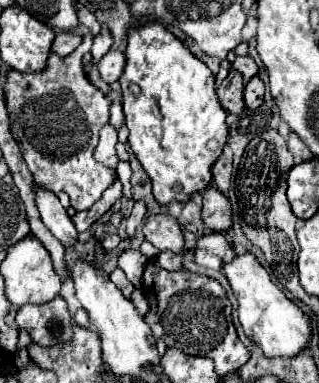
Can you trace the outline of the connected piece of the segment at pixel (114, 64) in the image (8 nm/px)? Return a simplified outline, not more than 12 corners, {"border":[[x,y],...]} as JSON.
{"border":[[109,50],[99,62],[99,74],[107,84],[119,80],[125,54]]}

